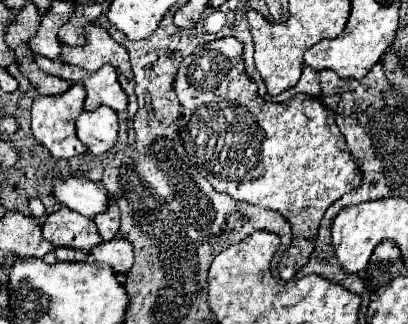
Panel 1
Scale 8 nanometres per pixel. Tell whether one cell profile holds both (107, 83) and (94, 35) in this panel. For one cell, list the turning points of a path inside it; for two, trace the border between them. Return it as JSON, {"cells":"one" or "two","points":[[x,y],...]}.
{"cells":"two","points":[[60,59],[65,64],[82,68],[87,70],[87,72],[96,72],[105,64],[114,66],[119,82],[128,98],[126,110]]}

